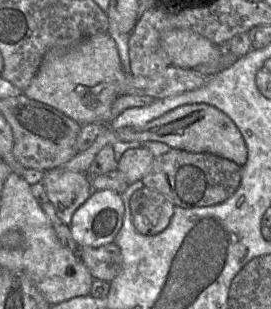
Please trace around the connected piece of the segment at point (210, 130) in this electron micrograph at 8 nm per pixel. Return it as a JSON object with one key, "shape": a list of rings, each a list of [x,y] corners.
{"shape":[[[193,103],[177,107],[143,126],[112,129],[107,125],[88,149],[78,152],[71,160],[64,163],[61,168],[86,174],[96,155],[105,146],[112,146],[116,142],[137,141],[139,143],[159,141],[169,145],[172,149],[196,153],[211,153],[231,160],[241,167],[246,163],[248,157],[244,138],[229,116],[212,105]]]}

